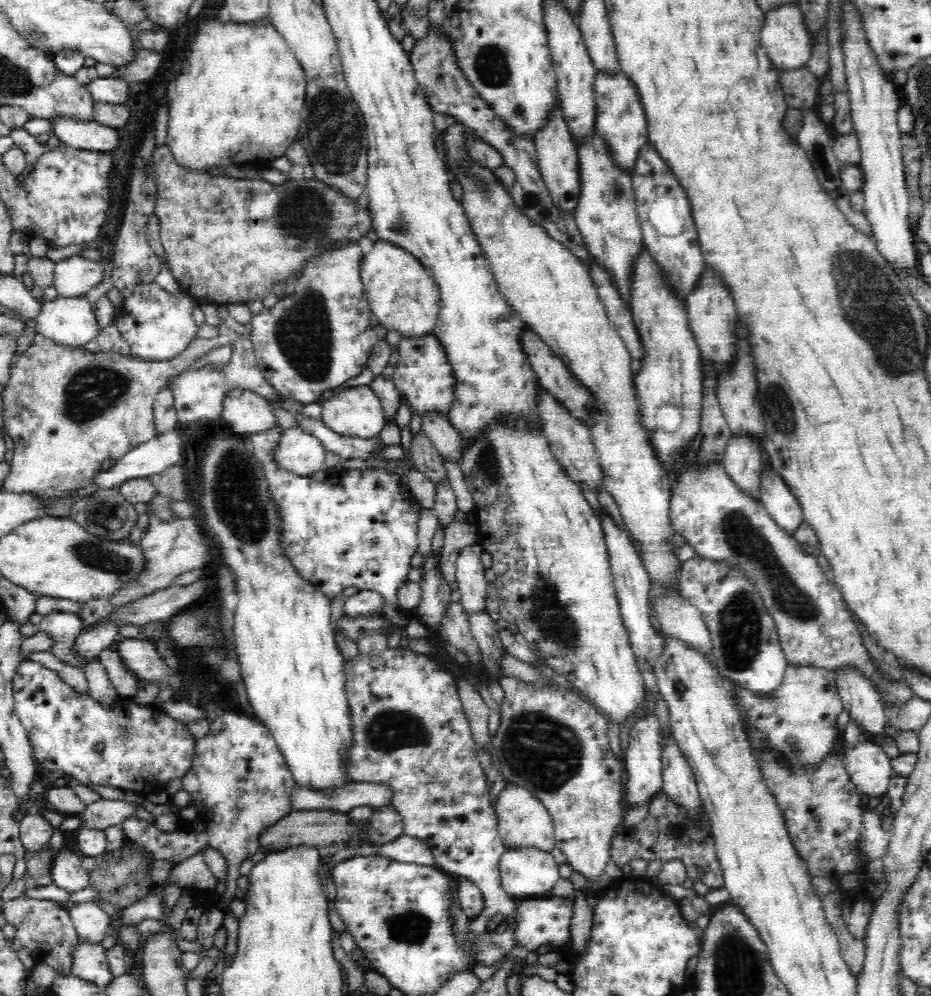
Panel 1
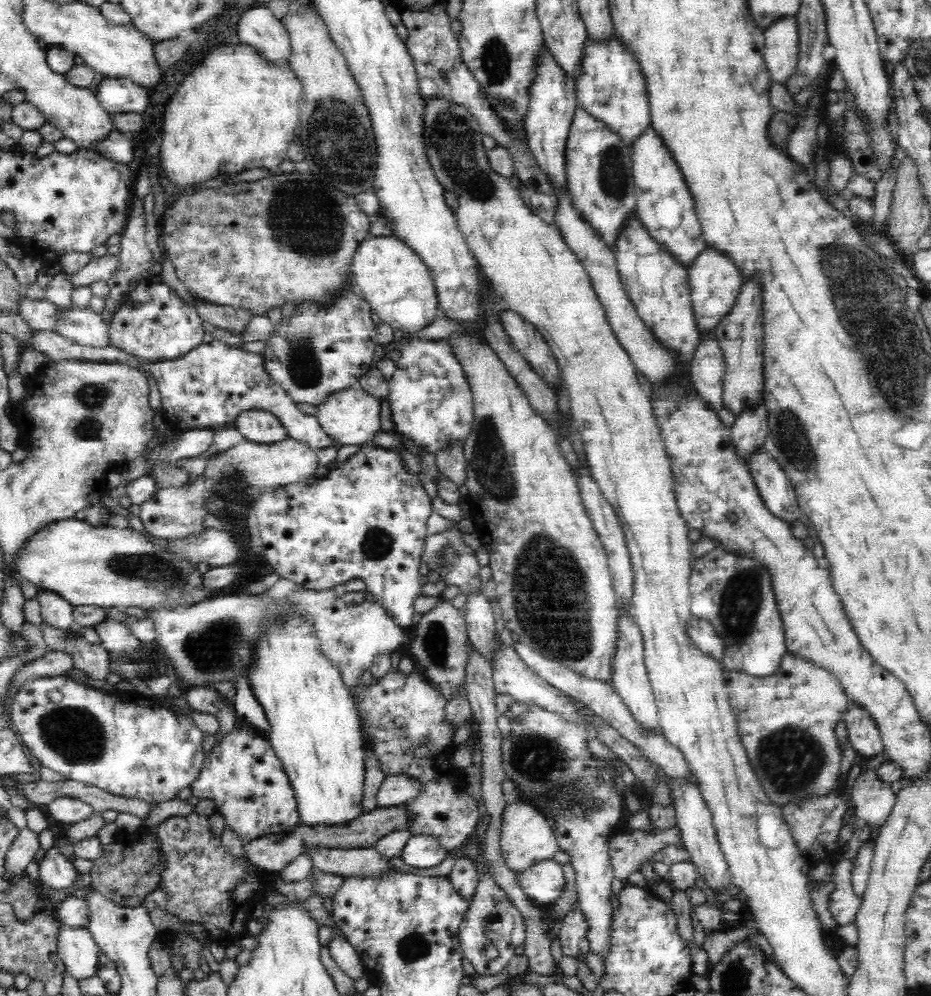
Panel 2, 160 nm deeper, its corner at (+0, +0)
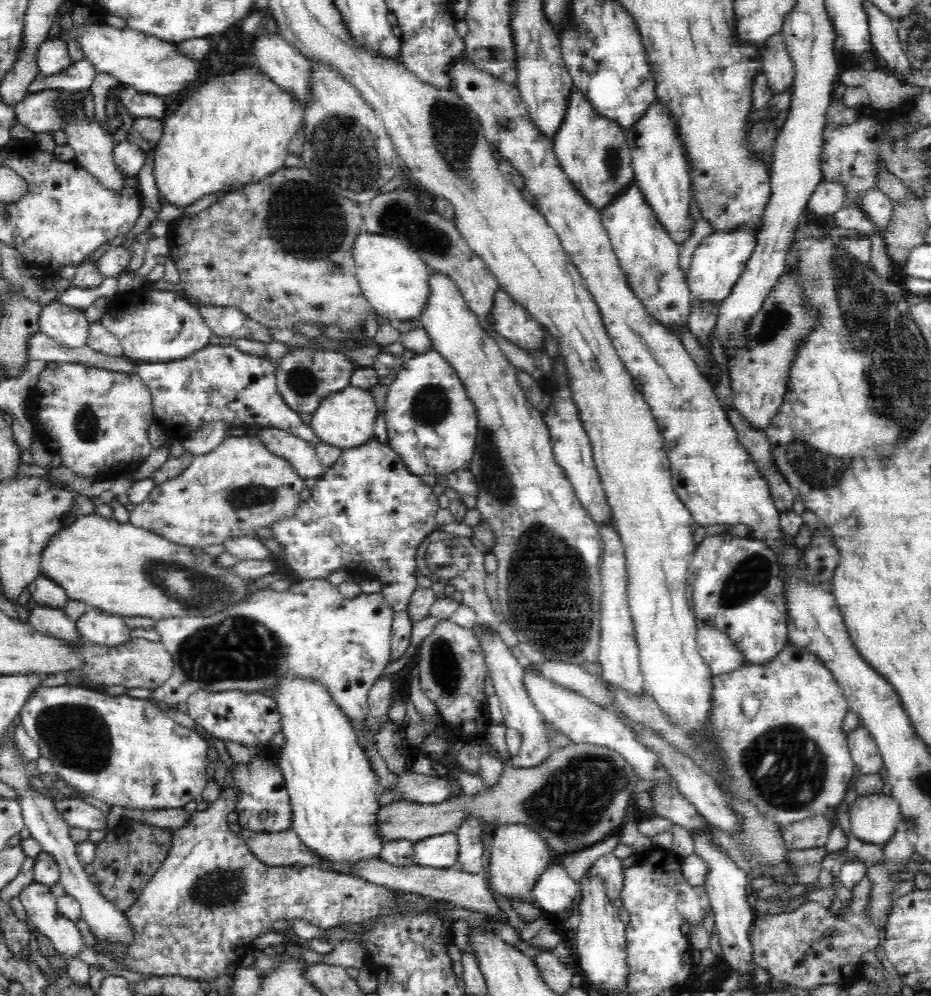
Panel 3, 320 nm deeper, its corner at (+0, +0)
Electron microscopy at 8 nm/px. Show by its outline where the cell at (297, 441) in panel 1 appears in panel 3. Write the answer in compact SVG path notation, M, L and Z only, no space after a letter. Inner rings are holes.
M231 436L212 452L195 456L190 466L177 478L167 481L159 479L148 498L129 512L129 522L176 545L206 549L222 545L226 540L257 536L260 528L270 528L272 523L282 519L293 519L295 510L302 502L300 494L304 485L293 464L268 451L258 438Z

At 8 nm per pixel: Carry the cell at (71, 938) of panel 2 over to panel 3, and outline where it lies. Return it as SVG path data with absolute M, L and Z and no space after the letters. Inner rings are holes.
M33 881L22 888L18 897L26 917L54 945L56 953L72 959L82 950L82 937L75 924L57 912L57 898L50 887Z

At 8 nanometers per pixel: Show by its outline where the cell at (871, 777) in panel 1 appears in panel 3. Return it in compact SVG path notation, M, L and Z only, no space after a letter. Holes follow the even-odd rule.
M883 793L858 796L849 812L850 832L866 844L882 848L895 833L902 815L900 806Z

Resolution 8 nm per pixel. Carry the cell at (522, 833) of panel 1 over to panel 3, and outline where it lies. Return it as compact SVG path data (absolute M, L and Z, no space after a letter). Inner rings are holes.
M514 823L492 831L492 846L488 859L489 884L494 893L519 904L534 904L533 892L539 875L553 862L552 850L541 835L523 823Z

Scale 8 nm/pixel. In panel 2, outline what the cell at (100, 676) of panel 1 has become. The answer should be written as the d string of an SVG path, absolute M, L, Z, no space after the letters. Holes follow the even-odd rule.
M44 620L38 627L46 643L47 652L63 651L72 655L73 666L85 672L94 681L111 679L108 674L109 652L102 646L86 641L84 637L74 633L73 627L62 630Z

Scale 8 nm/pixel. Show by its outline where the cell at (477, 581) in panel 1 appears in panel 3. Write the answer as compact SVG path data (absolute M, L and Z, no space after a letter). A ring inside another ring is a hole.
M474 625L473 631L485 656L485 665L494 681L496 694L501 702L500 708L504 715L506 727L516 729L520 733L520 748L515 757L510 758L512 766L516 768L534 768L543 763L552 754L552 743L546 729L546 722L538 712L534 703L529 697L526 686L524 685L524 667L522 667L510 653L508 645L500 639L499 633L492 631L482 631L480 625Z

